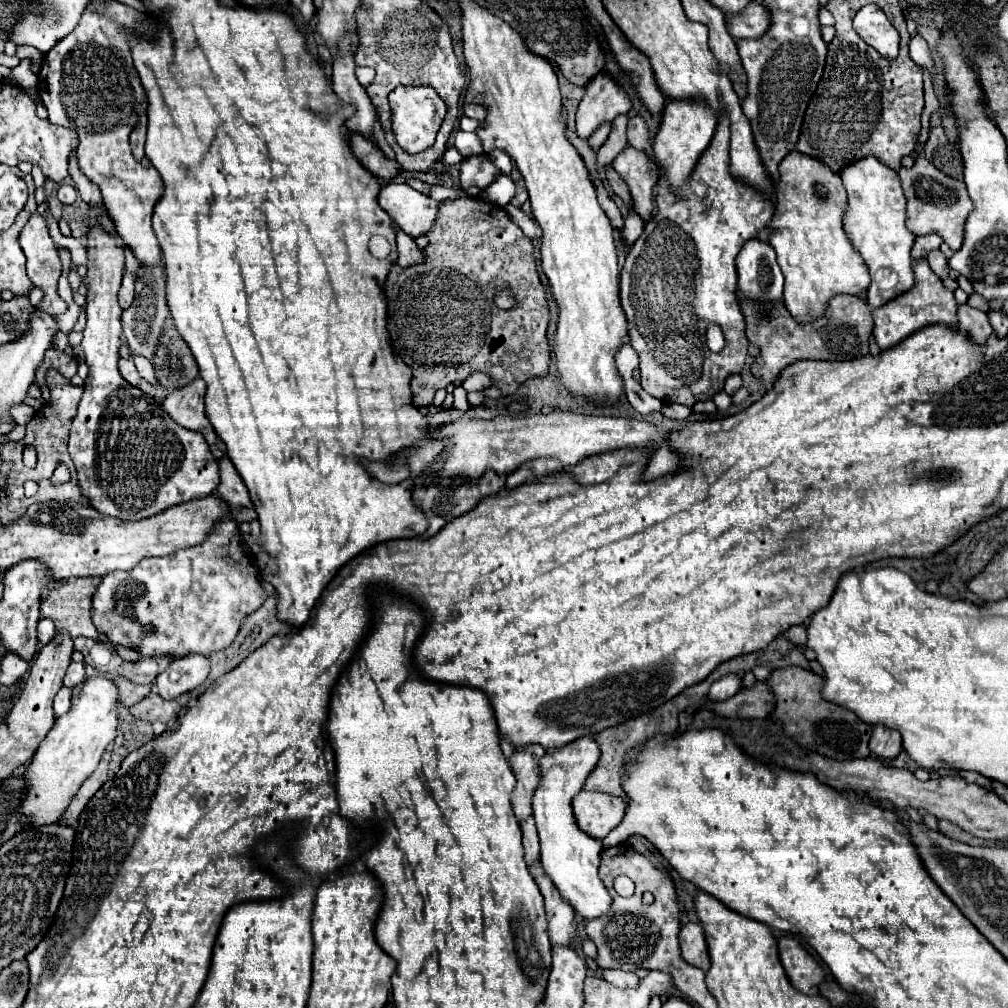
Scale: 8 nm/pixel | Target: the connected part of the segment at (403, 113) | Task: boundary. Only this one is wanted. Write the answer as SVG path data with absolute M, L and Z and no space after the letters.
M399 85L389 94L389 106L391 106L391 114L393 114L393 134L397 144L409 152L423 152L425 148L429 148L435 142L437 130L447 114L447 106L445 102L439 98L439 94L435 92L435 88L430 86L402 86Z

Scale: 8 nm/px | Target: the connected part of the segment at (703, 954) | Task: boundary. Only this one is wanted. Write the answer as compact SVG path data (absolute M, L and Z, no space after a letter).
M699 922L685 924L679 932L679 942L681 942L681 954L685 956L685 960L689 964L693 964L701 970L707 970L711 966L707 940L705 940L705 930Z

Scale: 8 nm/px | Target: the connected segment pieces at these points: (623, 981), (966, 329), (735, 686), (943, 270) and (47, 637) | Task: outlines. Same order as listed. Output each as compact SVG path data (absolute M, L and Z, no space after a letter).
M605 970L603 972L603 978L609 982L609 984L613 984L613 986L617 986L617 988L637 988L637 984L639 984L639 976L635 976L633 972L625 972L625 970Z
M963 304L957 310L957 318L959 318L959 324L957 324L959 332L967 334L973 344L985 346L987 338L993 334L993 328L987 320L987 314L977 310L977 308L971 308L971 306Z
M727 674L721 680L713 682L707 698L713 702L725 702L731 696L735 696L739 690L741 690L741 680L735 674Z
M933 250L933 252L929 252L927 262L929 262L931 270L933 270L941 280L947 278L947 274L949 274L949 266L947 266L947 258L941 254L941 250Z
M39 620L39 624L37 624L37 632L39 632L39 640L41 640L41 644L49 644L53 638L55 638L55 634L57 634L57 630L55 630L55 624L51 622L51 620Z

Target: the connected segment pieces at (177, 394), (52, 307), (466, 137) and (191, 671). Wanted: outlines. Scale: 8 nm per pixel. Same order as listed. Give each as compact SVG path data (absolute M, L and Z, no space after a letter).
M195 380L183 388L171 390L163 402L163 408L179 426L193 432L201 432L207 444L215 444L217 434L207 418L203 396L205 396L205 382Z
M33 214L19 234L21 248L27 256L27 276L33 286L45 292L41 306L45 312L63 314L67 304L57 294L57 280L61 276L61 260L53 244L43 216Z
M465 130L455 132L455 146L457 146L457 150L459 150L465 158L483 154L481 140L479 140L479 136L477 136L475 132L465 132Z
M189 654L173 658L169 666L157 676L155 684L165 700L177 698L185 692L195 690L209 676L209 658L201 654Z

